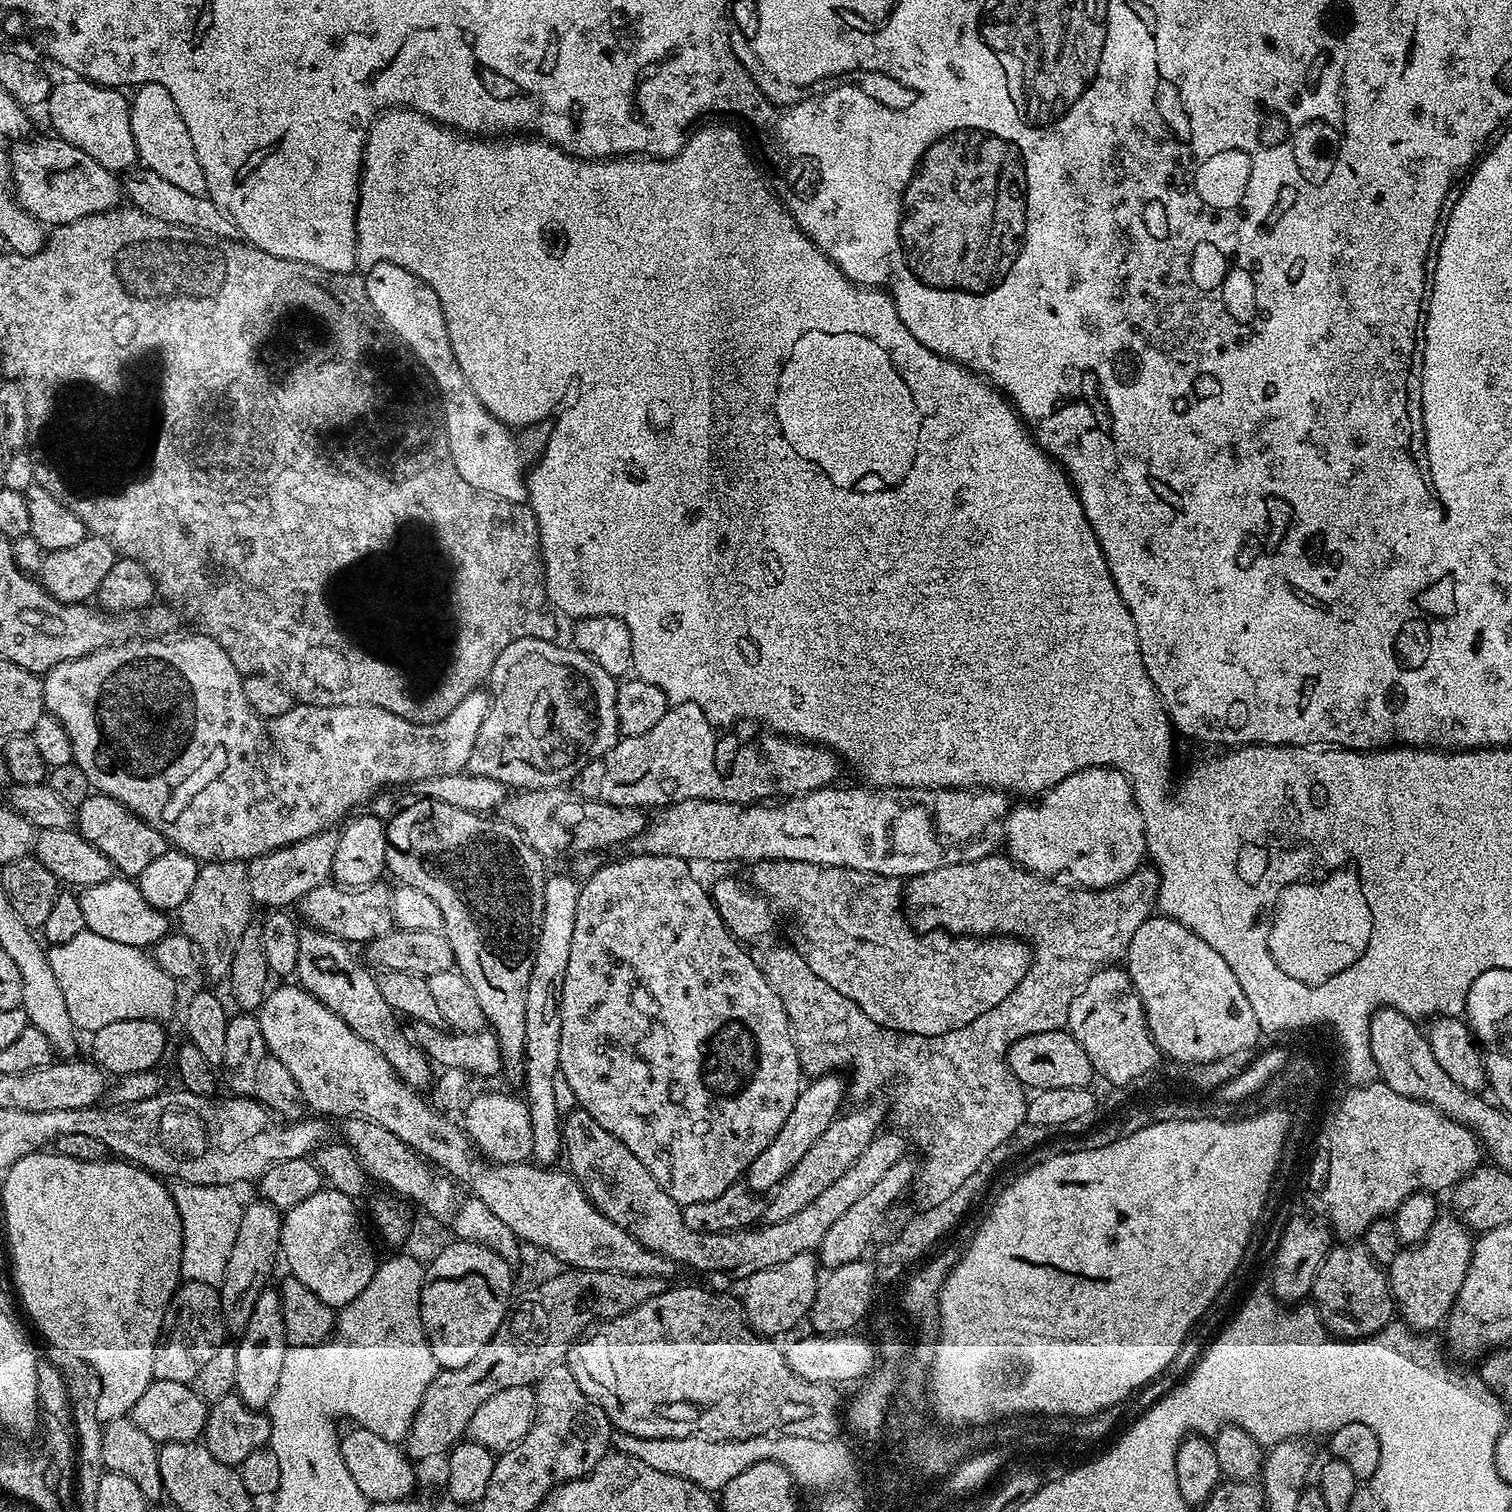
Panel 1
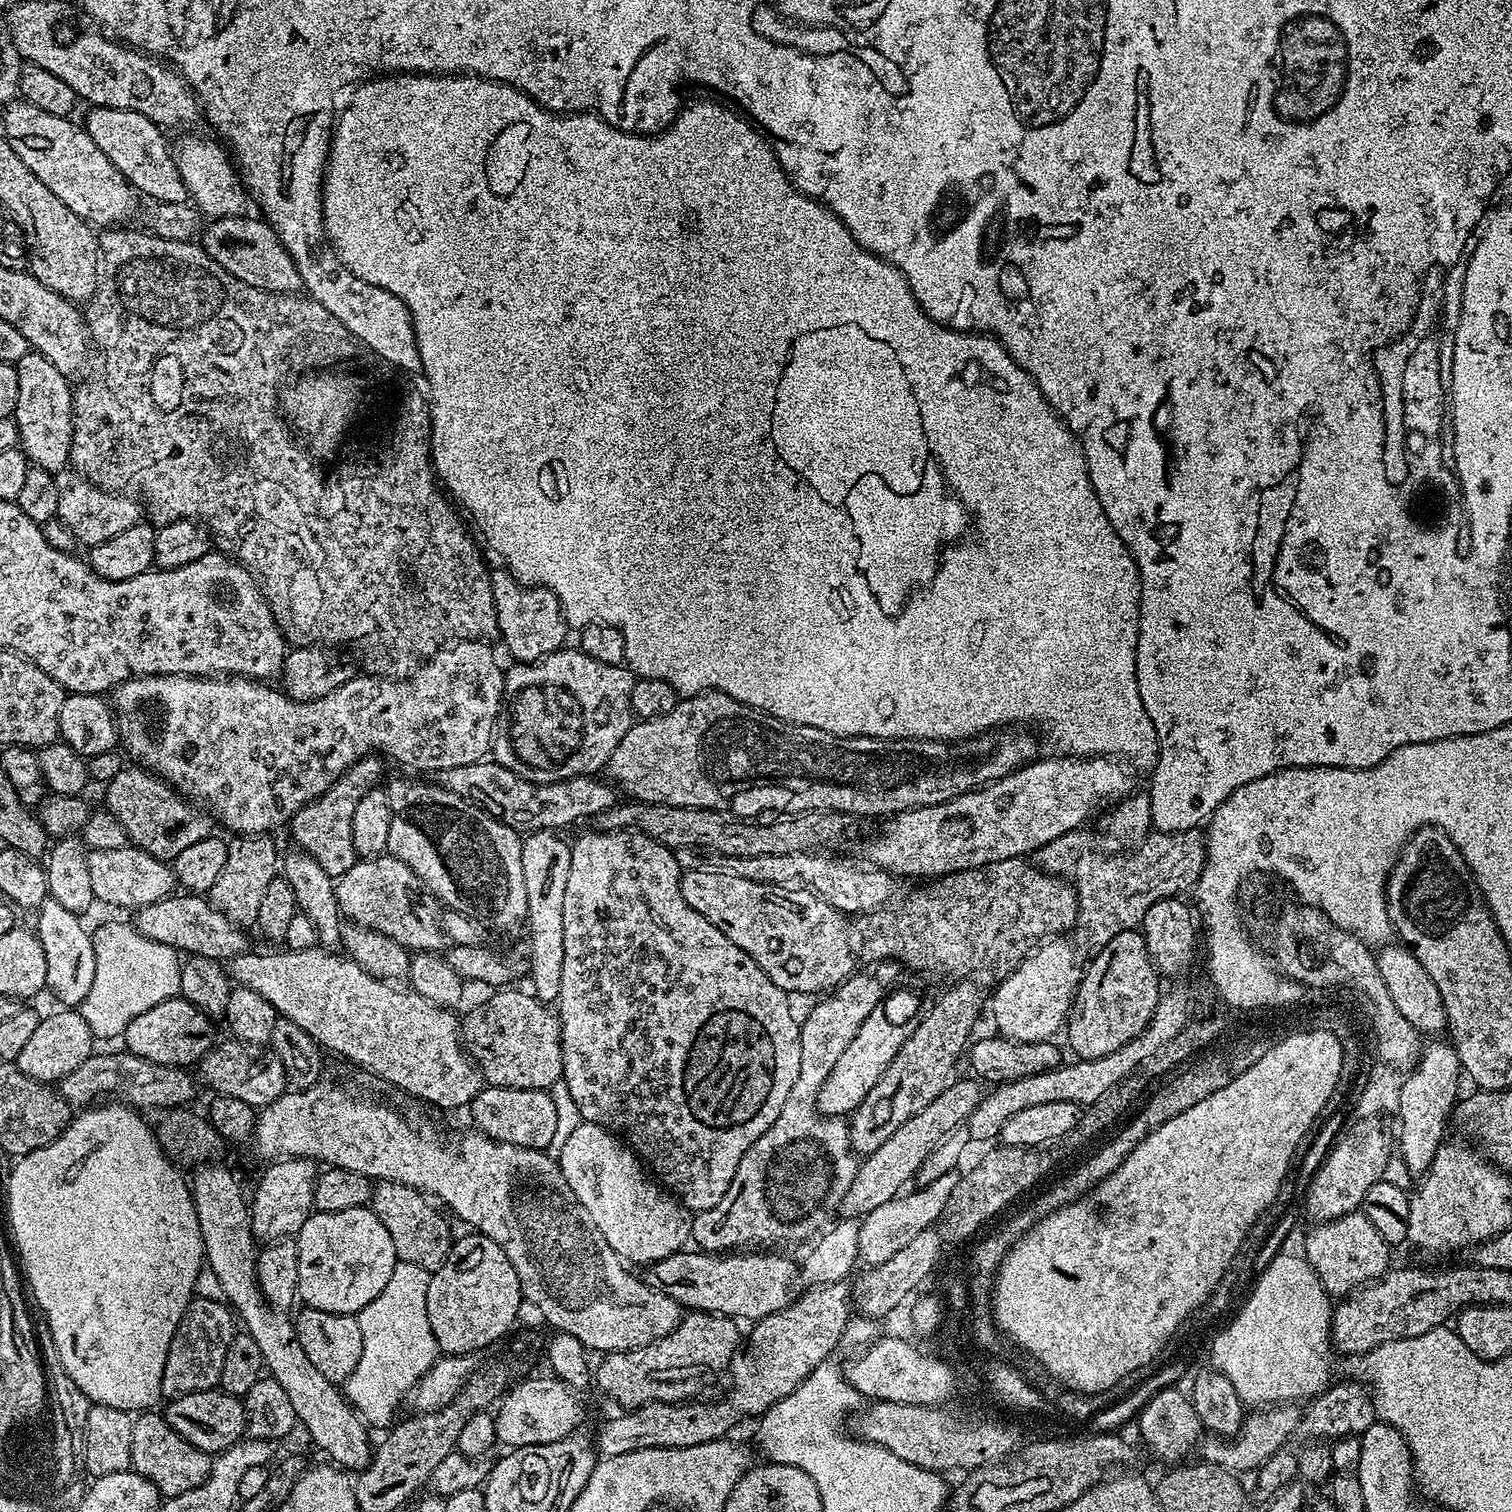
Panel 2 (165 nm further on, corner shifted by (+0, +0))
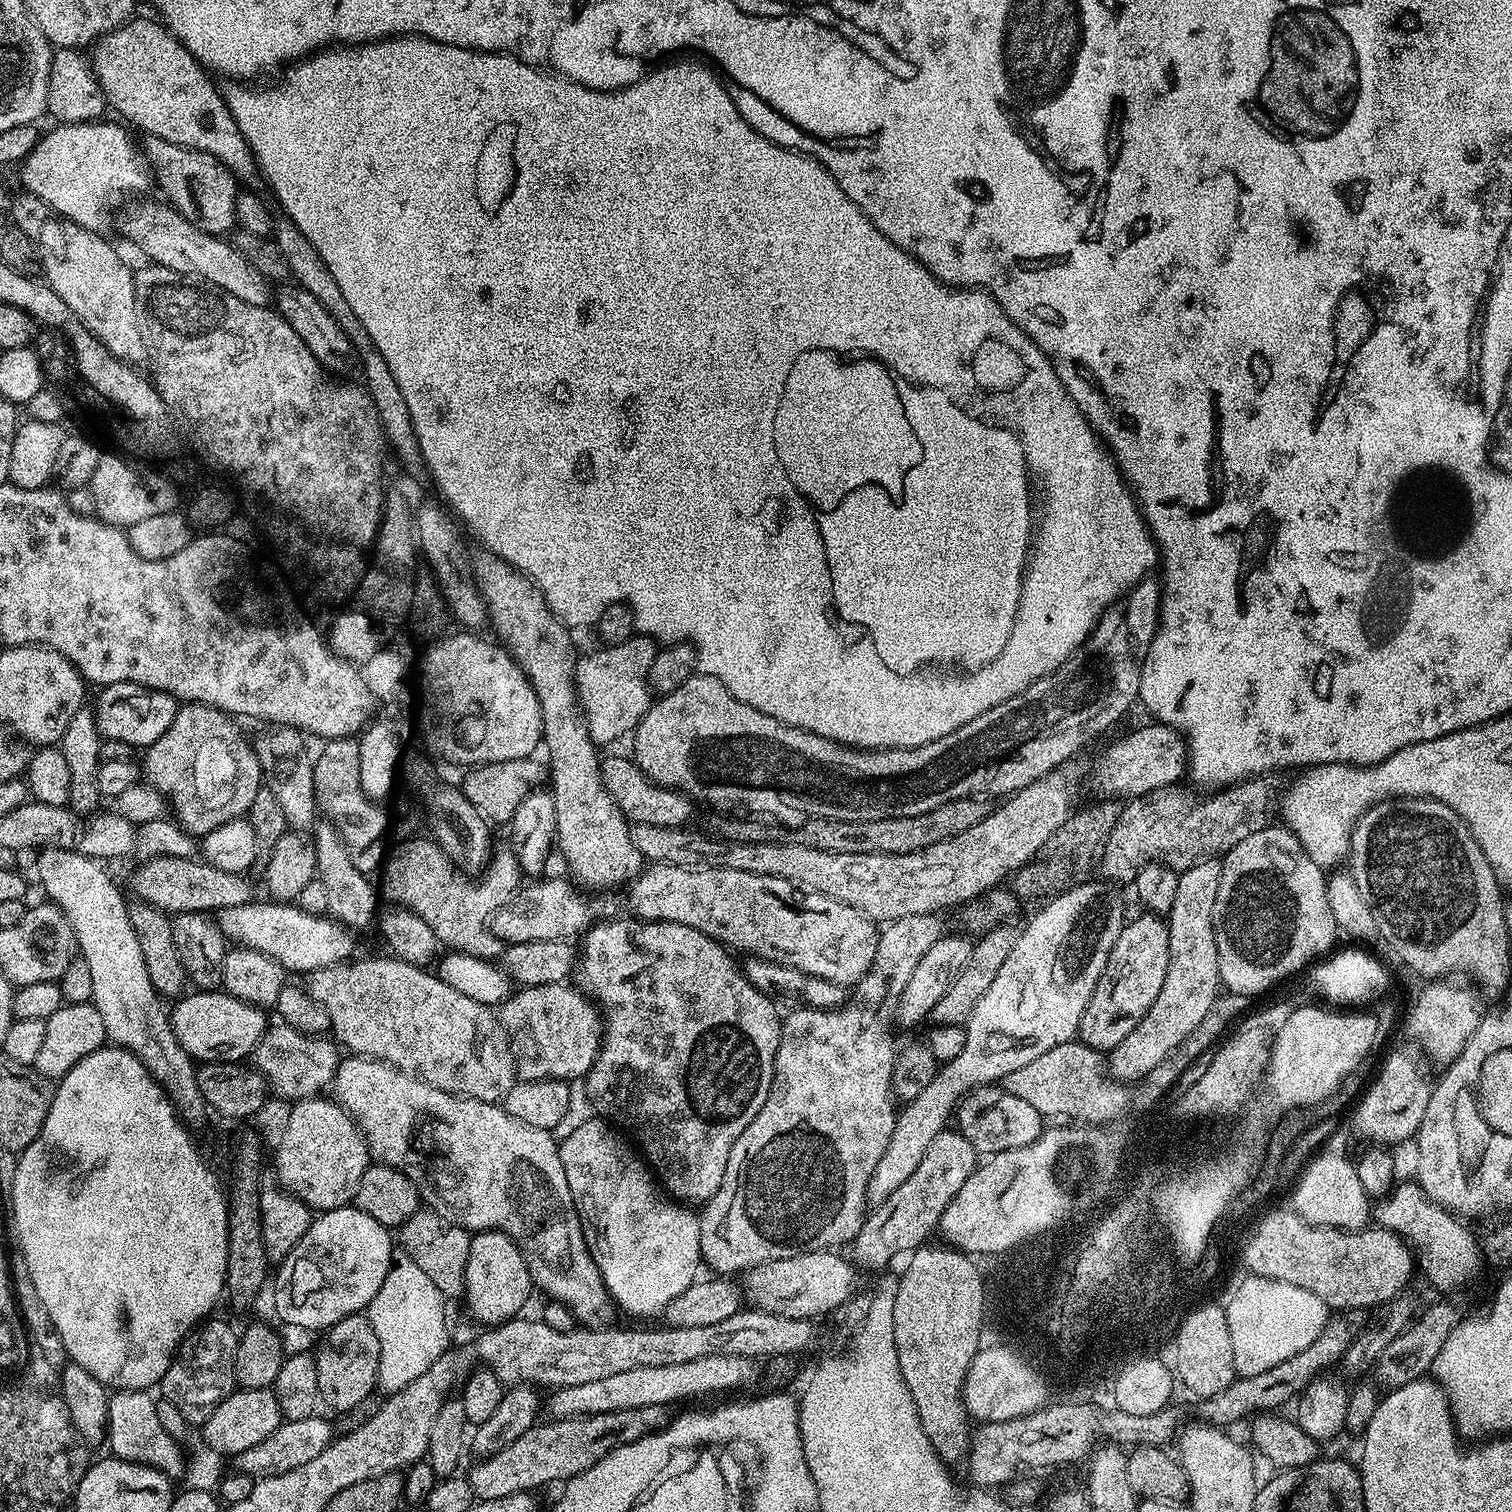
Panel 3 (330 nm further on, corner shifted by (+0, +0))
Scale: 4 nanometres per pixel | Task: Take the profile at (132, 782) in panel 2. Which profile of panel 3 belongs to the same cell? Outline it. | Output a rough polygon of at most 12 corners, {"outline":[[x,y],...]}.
{"outline":[[184,702],[143,779],[203,838],[262,786],[249,737]]}

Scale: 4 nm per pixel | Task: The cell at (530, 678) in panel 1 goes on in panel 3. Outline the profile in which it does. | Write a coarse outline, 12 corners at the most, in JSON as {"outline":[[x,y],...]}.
{"outline":[[651,636],[576,662],[596,745],[635,733],[654,696]]}

